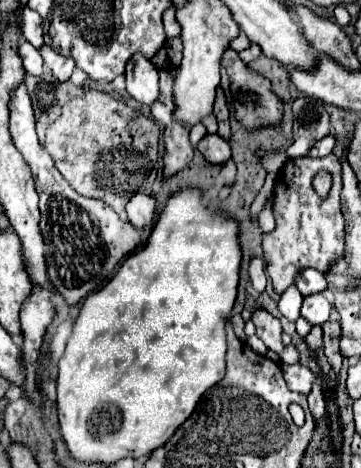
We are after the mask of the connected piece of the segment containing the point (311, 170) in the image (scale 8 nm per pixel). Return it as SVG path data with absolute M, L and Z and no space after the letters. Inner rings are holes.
M330 154L326 158L294 158L284 164L278 174L274 188L274 218L276 228L270 234L264 234L262 248L264 258L268 260L268 274L274 282L278 294L288 288L300 268L316 268L326 270L332 262L336 262L344 252L344 218L340 212L340 160ZM320 170L330 170L334 176L334 184L326 198L318 196L312 182Z

